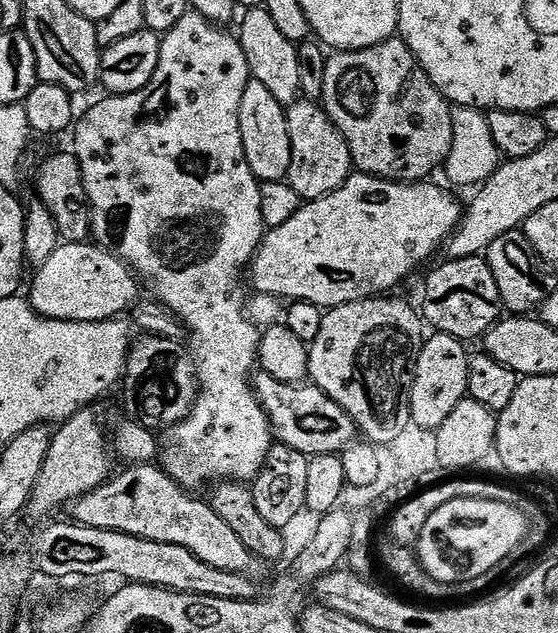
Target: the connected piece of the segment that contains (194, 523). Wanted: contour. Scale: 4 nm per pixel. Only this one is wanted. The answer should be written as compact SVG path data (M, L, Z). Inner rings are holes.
M133 463L121 474L110 476L109 480L104 481L98 489L92 489L90 493L85 493L82 497L78 497L76 501L72 502L71 510L72 520L78 525L86 525L87 527L95 527L96 529L102 529L103 531L119 531L120 533L126 533L127 535L135 535L139 539L151 539L155 543L171 543L175 547L187 547L187 551L191 551L191 555L195 555L195 559L203 559L203 563L211 563L211 567L219 567L219 571L231 571L232 573L238 573L247 578L248 581L254 583L260 583L265 576L269 573L270 562L264 557L257 557L251 551L247 551L247 547L243 547L243 541L239 539L239 535L235 535L235 531L231 531L231 527L227 527L227 523L223 523L223 519L219 519L219 515L209 505L208 500L202 499L201 501L192 492L186 491L172 481L172 479L164 473L164 470L159 468L153 463Z

